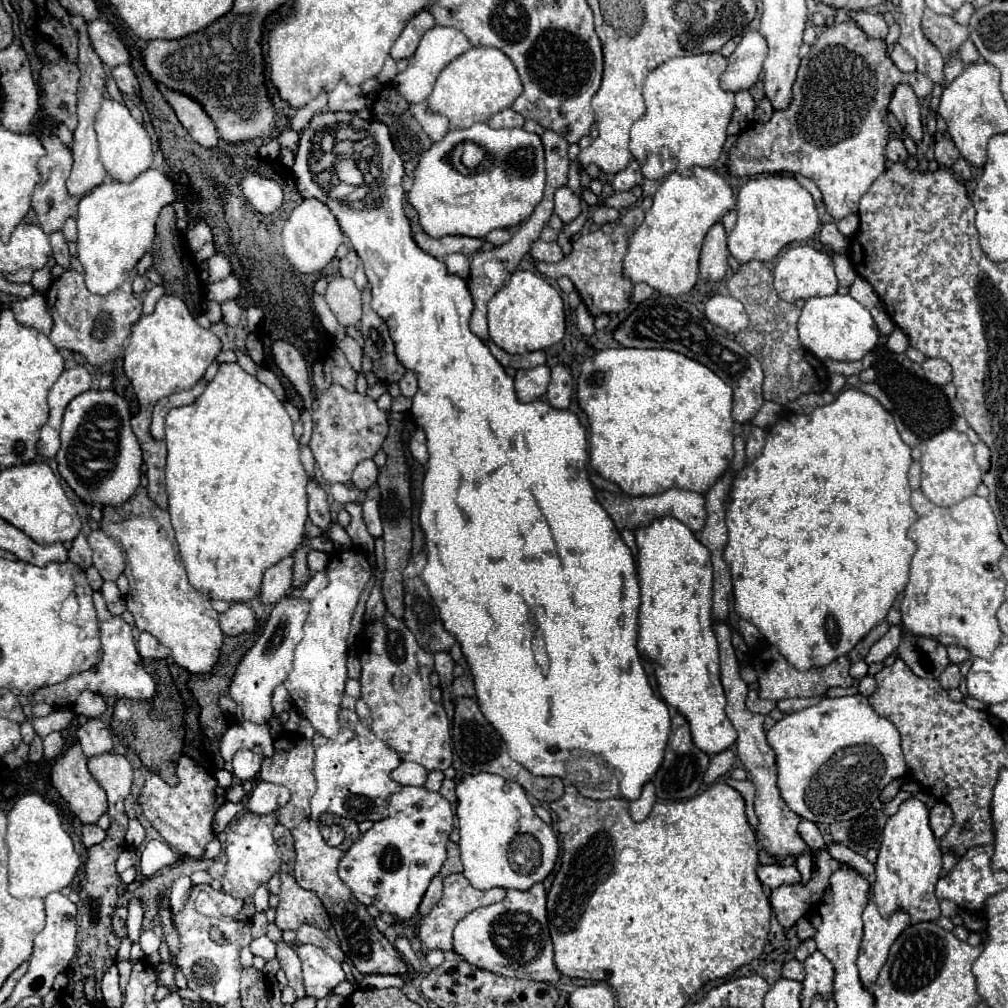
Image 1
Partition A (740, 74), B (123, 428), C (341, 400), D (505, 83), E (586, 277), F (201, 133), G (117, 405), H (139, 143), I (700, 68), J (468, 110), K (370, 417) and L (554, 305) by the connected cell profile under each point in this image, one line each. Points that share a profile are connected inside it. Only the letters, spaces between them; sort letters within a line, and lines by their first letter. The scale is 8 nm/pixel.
A
B G
C K
D J
E
F
H
I
L

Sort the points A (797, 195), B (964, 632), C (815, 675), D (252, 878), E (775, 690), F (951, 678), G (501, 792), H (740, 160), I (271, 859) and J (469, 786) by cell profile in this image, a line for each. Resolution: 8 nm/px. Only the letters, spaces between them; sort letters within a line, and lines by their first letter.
A
B
C E
D I
F
G J
H

